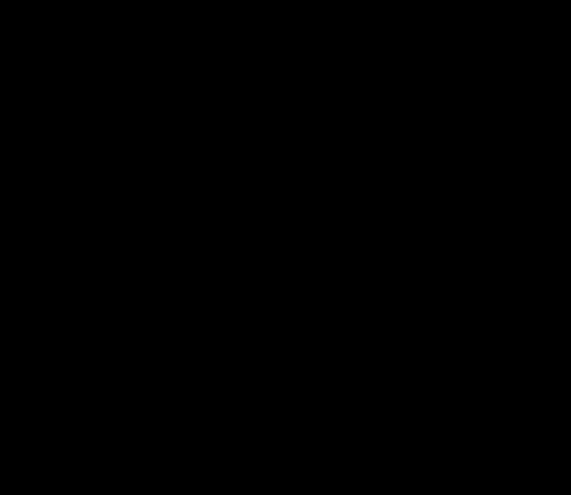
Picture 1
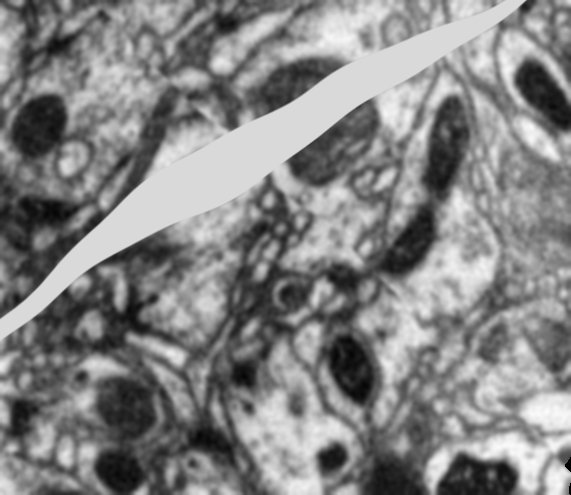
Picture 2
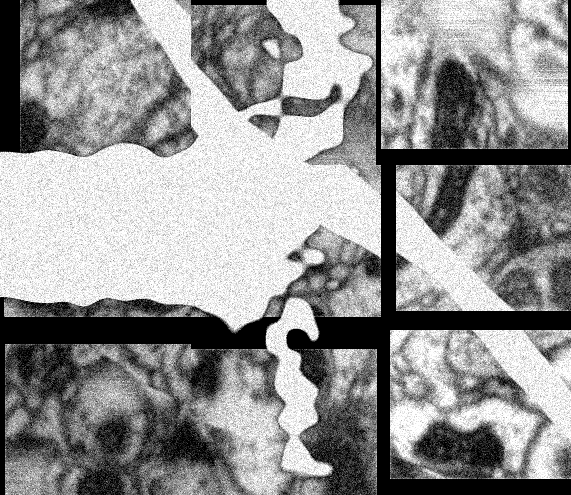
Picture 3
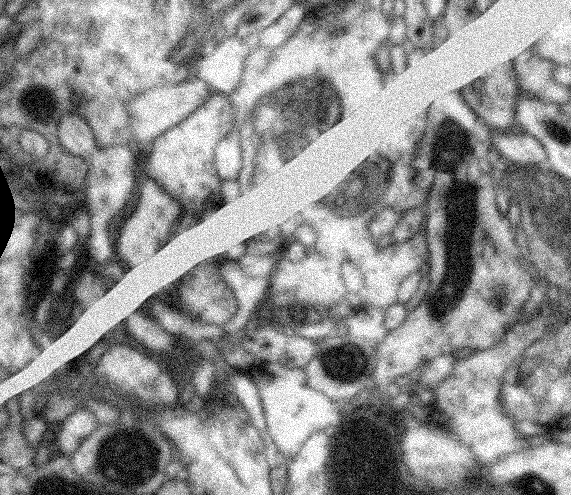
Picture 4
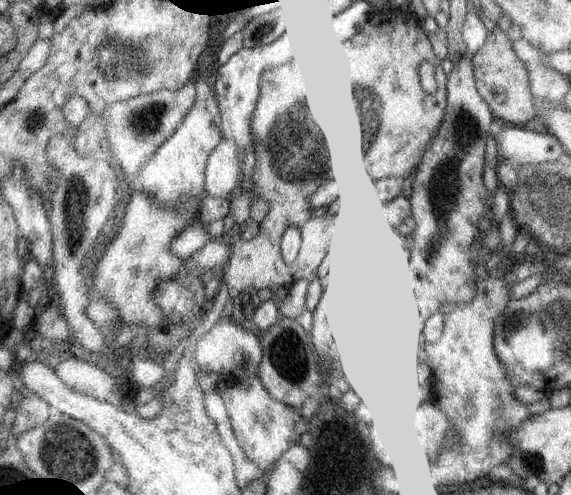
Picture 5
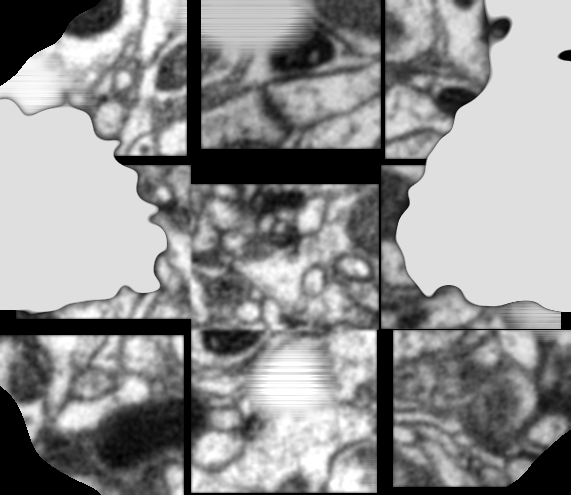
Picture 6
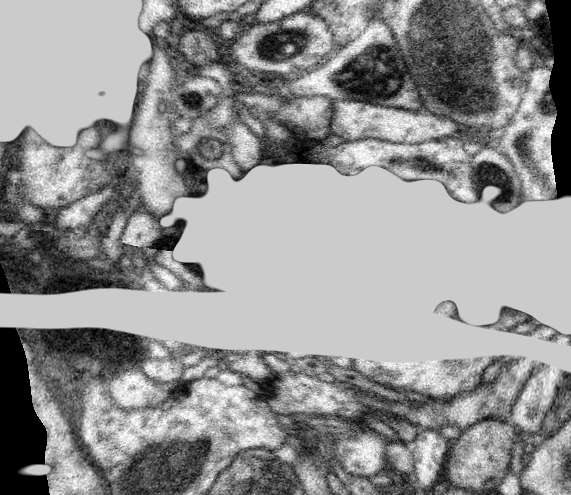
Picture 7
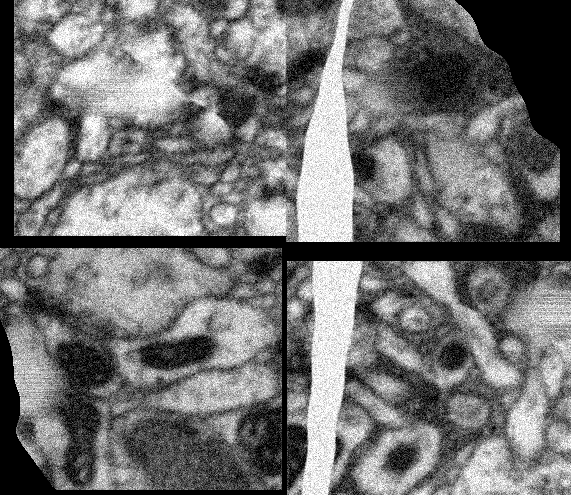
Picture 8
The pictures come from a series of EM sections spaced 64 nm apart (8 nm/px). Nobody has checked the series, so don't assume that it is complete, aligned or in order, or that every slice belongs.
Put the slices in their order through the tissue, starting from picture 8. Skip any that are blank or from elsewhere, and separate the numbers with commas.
8, 7, 6, 5, 4, 3, 2

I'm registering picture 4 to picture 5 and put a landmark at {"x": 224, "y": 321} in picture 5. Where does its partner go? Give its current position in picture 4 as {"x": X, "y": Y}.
{"x": 265, "y": 326}

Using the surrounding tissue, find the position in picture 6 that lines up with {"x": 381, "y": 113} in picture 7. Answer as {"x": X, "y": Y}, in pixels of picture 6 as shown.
{"x": 325, "y": 79}

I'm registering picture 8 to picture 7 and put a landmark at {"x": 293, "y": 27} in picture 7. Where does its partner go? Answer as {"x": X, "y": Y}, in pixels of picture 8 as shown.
{"x": 397, "y": 477}

